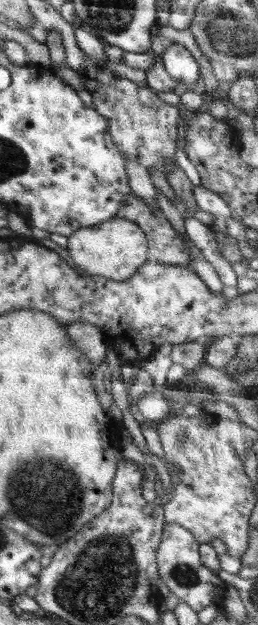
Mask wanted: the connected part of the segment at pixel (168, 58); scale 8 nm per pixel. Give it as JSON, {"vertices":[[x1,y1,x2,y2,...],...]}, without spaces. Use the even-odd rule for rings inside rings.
{"vertices":[[173,42,161,55,163,65,174,81,182,83,183,87,197,82,200,67,191,52,179,42]]}

